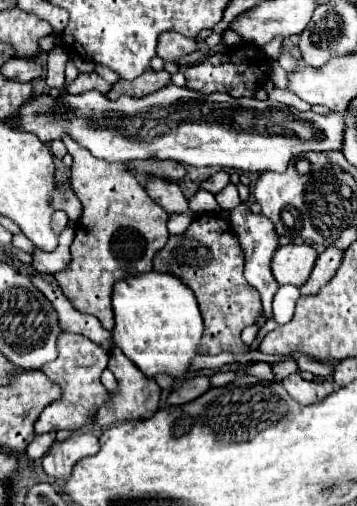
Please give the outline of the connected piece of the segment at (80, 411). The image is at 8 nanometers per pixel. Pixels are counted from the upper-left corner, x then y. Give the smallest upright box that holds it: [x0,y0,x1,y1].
[35,332,109,434]

